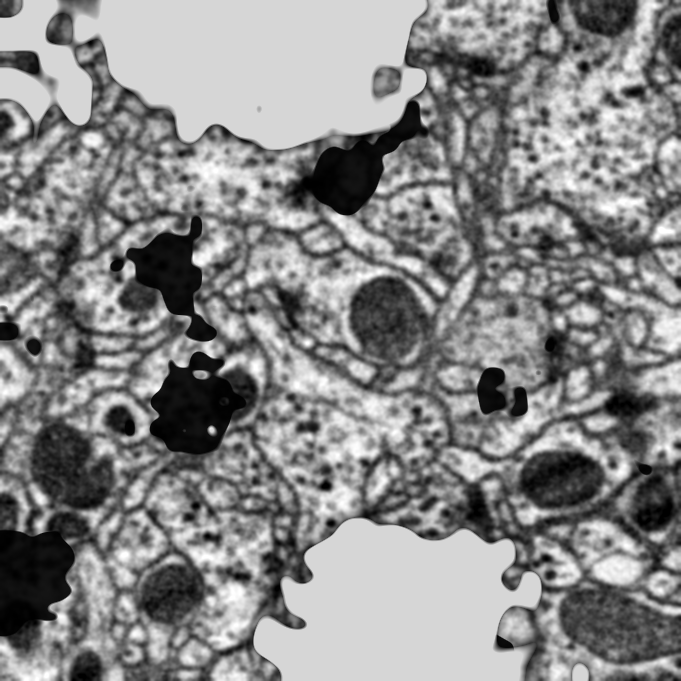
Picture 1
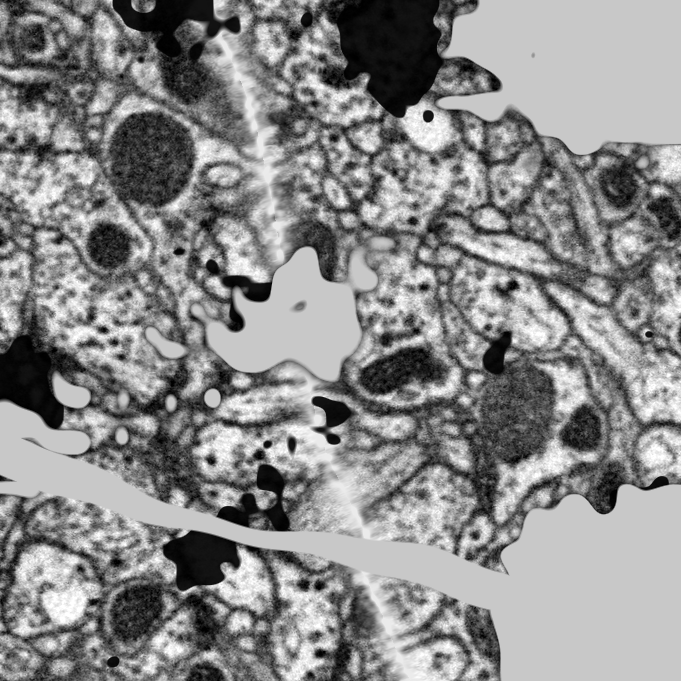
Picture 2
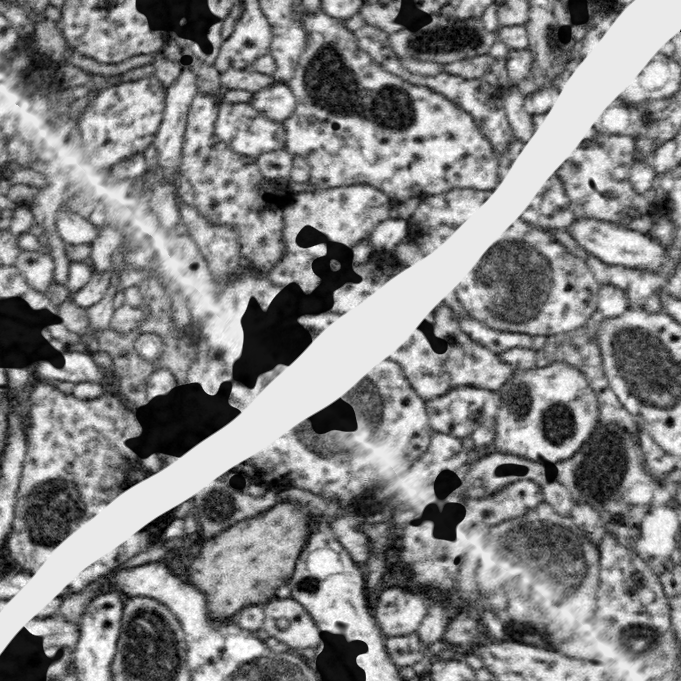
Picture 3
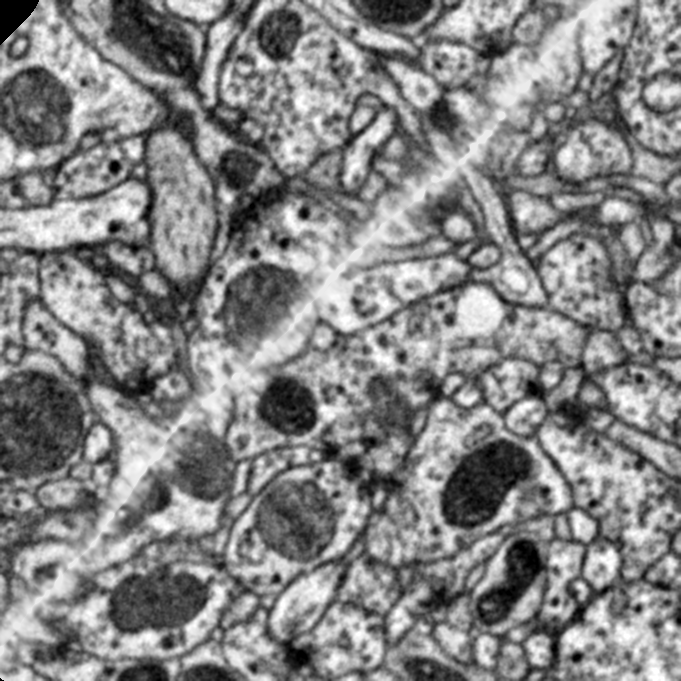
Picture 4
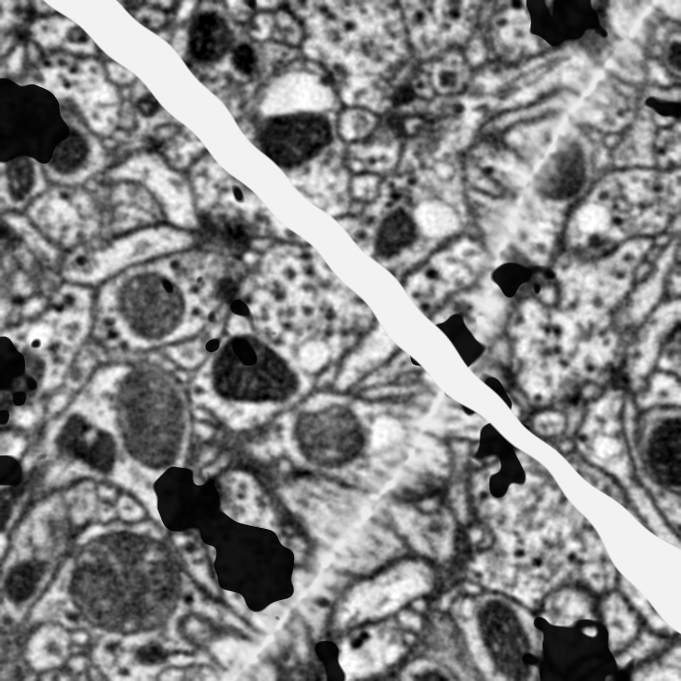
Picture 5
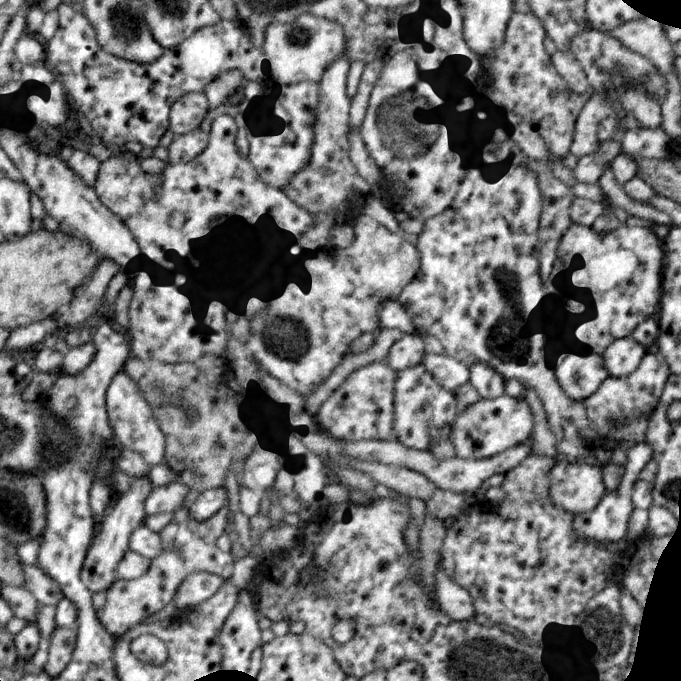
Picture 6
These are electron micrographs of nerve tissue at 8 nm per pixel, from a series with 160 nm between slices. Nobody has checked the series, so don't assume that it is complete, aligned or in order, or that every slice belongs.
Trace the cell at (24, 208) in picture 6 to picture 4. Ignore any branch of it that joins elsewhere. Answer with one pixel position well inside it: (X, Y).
(90, 173)

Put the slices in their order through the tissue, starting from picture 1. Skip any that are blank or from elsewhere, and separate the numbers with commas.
1, 6, 3, 4, 5, 2

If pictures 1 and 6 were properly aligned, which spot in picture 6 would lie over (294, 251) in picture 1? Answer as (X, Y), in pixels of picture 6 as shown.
(385, 278)

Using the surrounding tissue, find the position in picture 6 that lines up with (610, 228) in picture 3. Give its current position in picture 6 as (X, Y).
(493, 60)

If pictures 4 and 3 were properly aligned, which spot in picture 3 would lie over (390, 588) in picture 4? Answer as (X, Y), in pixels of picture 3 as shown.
(501, 145)

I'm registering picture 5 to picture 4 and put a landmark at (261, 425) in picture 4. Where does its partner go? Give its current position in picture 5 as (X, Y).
(214, 379)

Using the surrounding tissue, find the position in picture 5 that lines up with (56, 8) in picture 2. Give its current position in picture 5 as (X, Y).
(660, 32)

